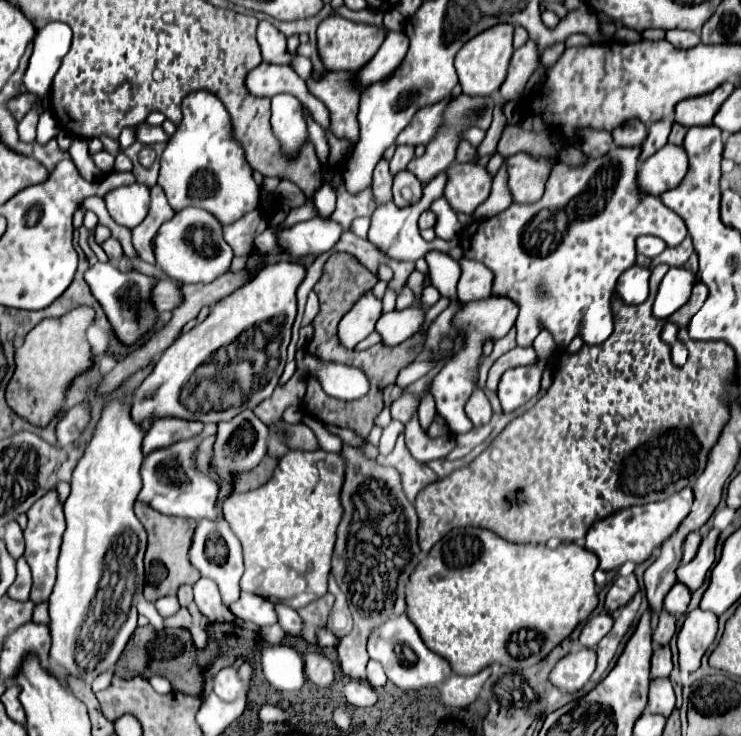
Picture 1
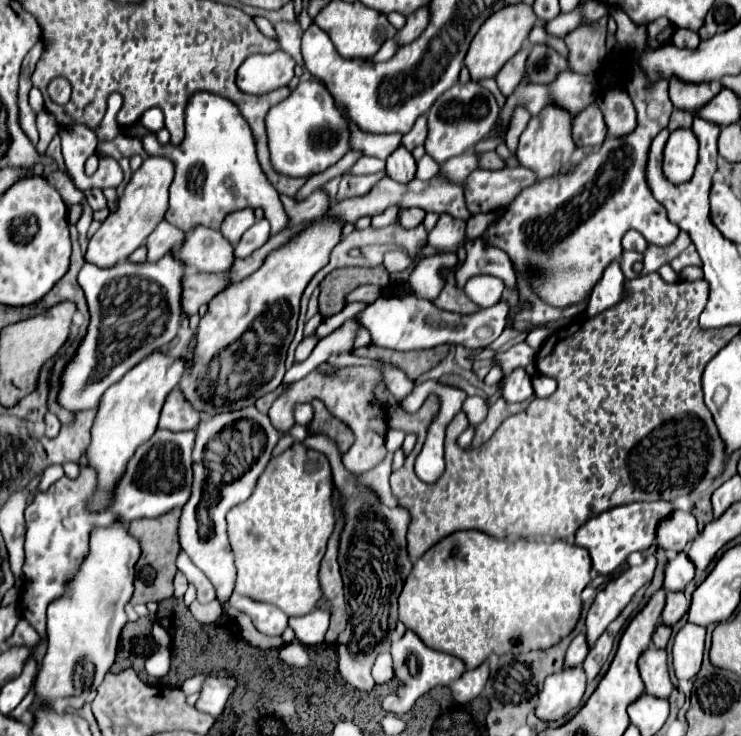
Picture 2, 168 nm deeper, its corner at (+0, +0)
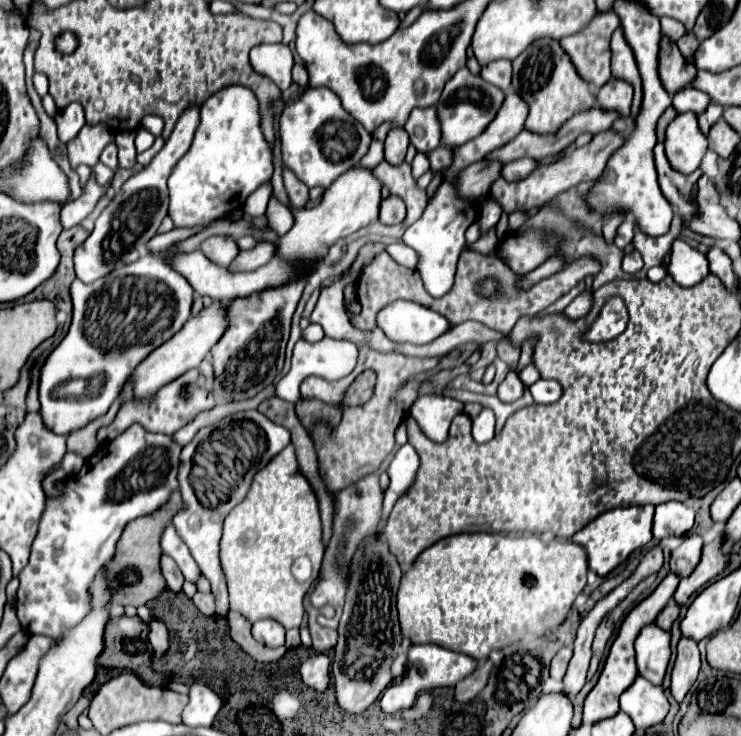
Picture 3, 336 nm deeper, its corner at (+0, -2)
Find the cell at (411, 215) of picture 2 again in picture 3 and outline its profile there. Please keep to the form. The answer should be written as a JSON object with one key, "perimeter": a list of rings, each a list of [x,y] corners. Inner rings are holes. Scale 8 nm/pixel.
{"perimeter":[[[388,196],[386,200],[382,200],[380,204],[380,222],[382,224],[402,224],[406,218],[406,204],[396,198],[396,196]]]}

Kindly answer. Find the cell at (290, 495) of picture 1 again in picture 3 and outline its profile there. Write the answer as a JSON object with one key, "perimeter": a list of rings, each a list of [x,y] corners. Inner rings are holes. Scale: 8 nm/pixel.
{"perimeter":[[[288,444],[280,454],[276,454],[276,458],[272,458],[272,462],[268,462],[268,466],[264,466],[264,470],[260,470],[260,474],[256,474],[256,480],[252,482],[246,498],[236,508],[232,508],[232,512],[224,520],[220,562],[228,580],[230,610],[244,614],[250,622],[256,622],[260,618],[272,618],[280,622],[286,630],[300,628],[304,620],[302,598],[318,576],[322,556],[324,544],[316,494],[310,482],[300,472],[294,444]]]}

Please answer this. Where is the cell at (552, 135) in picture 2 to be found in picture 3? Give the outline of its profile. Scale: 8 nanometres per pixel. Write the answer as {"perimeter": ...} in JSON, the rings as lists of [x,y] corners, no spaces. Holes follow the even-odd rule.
{"perimeter":[[[552,38],[534,40],[534,42],[512,62],[512,66],[514,66],[512,88],[514,88],[516,92],[520,92],[520,96],[522,96],[522,98],[528,102],[528,106],[530,106],[530,114],[528,114],[528,120],[526,120],[526,130],[530,130],[530,132],[534,132],[534,134],[542,134],[542,136],[544,136],[544,134],[556,134],[556,132],[562,128],[562,124],[566,124],[574,114],[584,112],[584,110],[590,110],[590,108],[596,104],[596,94],[592,92],[590,84],[584,82],[584,80],[576,74],[572,62],[570,62],[570,58],[568,58],[568,54],[560,48],[558,40],[552,40]]]}

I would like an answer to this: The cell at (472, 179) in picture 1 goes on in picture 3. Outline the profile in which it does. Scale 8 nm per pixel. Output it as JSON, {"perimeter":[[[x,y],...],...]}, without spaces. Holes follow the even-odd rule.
{"perimeter":[[[604,130],[604,132],[596,134],[590,144],[568,152],[564,158],[560,158],[552,164],[540,164],[522,180],[506,182],[504,178],[496,178],[490,184],[488,196],[494,202],[498,202],[506,214],[512,214],[516,210],[532,210],[536,206],[542,206],[544,202],[548,202],[556,194],[568,190],[572,186],[578,186],[580,182],[596,180],[600,176],[600,170],[604,170],[604,162],[608,162],[608,154],[612,154],[612,150],[616,150],[616,146],[620,146],[620,142],[624,142],[624,138],[620,134],[616,134],[612,130]]]}

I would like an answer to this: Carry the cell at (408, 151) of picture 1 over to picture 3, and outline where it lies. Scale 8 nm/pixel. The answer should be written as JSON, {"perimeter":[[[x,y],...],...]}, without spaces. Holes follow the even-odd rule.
{"perimeter":[[[434,106],[412,110],[404,130],[410,136],[410,144],[414,144],[418,152],[432,152],[440,146],[440,124],[436,122]]]}

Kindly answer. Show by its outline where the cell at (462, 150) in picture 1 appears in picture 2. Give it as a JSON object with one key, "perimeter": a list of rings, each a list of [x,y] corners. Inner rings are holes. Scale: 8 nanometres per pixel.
{"perimeter":[[[484,152],[480,156],[480,166],[486,170],[500,170],[502,166],[506,166],[506,162],[496,152]]]}

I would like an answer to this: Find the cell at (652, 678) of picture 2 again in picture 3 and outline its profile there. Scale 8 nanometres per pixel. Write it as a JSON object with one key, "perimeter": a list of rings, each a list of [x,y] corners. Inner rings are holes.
{"perimeter":[[[656,624],[646,626],[642,630],[642,634],[636,638],[636,664],[638,664],[638,672],[642,678],[646,678],[648,682],[652,682],[654,686],[660,686],[666,674],[670,662],[670,632],[660,630]]]}

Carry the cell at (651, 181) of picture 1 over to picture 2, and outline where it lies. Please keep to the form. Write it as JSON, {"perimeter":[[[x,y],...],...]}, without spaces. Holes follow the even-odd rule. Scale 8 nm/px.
{"perimeter":[[[678,128],[664,148],[664,174],[670,182],[688,182],[698,162],[698,140],[692,128]]]}

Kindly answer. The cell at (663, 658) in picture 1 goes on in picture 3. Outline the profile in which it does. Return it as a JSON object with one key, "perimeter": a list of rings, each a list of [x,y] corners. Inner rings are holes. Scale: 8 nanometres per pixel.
{"perimeter":[[[670,600],[670,604],[668,604],[660,614],[658,614],[656,624],[658,624],[662,630],[670,632],[670,628],[672,628],[674,620],[678,618],[678,614],[680,614],[680,606],[676,606],[676,602],[674,602],[674,600]]]}

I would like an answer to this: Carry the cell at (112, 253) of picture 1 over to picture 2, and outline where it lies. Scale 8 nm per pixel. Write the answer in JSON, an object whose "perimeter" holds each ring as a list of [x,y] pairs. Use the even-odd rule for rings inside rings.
{"perimeter":[[[150,156],[144,160],[144,164],[132,172],[130,182],[126,184],[118,208],[110,212],[110,216],[102,222],[98,232],[90,238],[88,250],[84,254],[84,260],[90,264],[96,264],[98,268],[110,268],[118,262],[128,260],[128,256],[144,244],[144,240],[150,236],[150,232],[164,220],[164,214],[168,210],[168,188],[174,178],[174,164],[172,160],[164,156]]]}

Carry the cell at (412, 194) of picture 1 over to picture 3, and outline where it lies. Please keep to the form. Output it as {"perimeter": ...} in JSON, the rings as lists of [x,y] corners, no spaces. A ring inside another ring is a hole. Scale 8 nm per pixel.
{"perimeter":[[[392,128],[386,136],[386,142],[384,142],[384,148],[386,148],[386,160],[392,164],[392,166],[400,166],[404,162],[404,156],[406,156],[406,150],[408,150],[408,134],[404,128],[396,130]]]}

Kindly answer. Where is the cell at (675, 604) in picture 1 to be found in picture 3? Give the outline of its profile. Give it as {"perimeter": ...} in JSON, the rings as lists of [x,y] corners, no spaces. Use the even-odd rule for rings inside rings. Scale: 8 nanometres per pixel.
{"perimeter":[[[688,534],[688,538],[684,538],[684,542],[670,556],[670,572],[674,572],[680,578],[686,578],[698,566],[700,552],[702,538],[698,534]]]}

